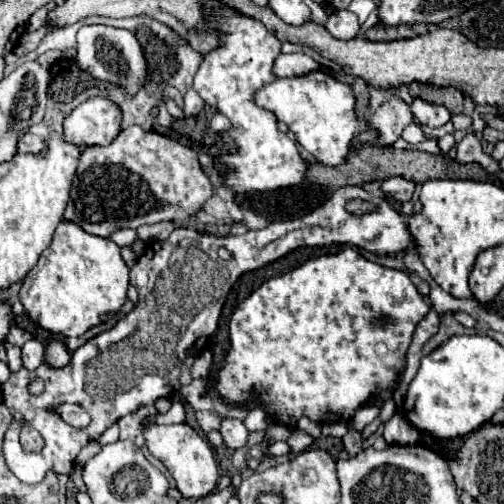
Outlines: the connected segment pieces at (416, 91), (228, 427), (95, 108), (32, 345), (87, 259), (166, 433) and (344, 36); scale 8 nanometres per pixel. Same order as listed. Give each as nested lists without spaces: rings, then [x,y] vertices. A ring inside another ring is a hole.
[[[412,82],[410,84],[410,94],[412,96],[422,96],[424,100],[436,102],[436,104],[444,104],[450,114],[458,114],[464,108],[464,92],[458,90],[456,86],[434,86],[434,84],[420,84],[420,82]]]
[[[224,418],[220,422],[220,434],[222,434],[226,446],[232,448],[232,450],[238,450],[238,448],[246,446],[248,430],[246,430],[244,422],[240,422],[236,418]]]
[[[94,96],[82,102],[64,120],[64,136],[72,144],[110,144],[120,132],[122,112],[108,96]]]
[[[28,340],[22,346],[22,360],[28,370],[36,370],[44,362],[44,346],[38,340]]]
[[[60,222],[52,244],[26,274],[20,288],[20,302],[28,316],[42,328],[62,336],[82,336],[88,328],[106,322],[122,308],[128,280],[128,266],[120,256],[118,244],[92,236],[72,222]]]
[[[186,422],[168,424],[168,426],[152,424],[152,426],[144,428],[144,438],[146,438],[148,450],[158,460],[162,460],[164,466],[170,470],[170,474],[176,480],[176,486],[184,498],[202,498],[202,496],[208,496],[216,488],[216,482],[220,478],[220,469],[214,450],[196,430],[188,428]]]
[[[334,10],[328,20],[326,20],[326,30],[340,40],[352,40],[356,38],[360,24],[358,24],[358,16],[350,10]]]

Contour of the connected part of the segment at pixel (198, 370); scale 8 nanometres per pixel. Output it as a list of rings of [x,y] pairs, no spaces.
[[[204,350],[200,356],[196,356],[196,362],[192,366],[192,378],[206,378],[212,366],[212,352]]]

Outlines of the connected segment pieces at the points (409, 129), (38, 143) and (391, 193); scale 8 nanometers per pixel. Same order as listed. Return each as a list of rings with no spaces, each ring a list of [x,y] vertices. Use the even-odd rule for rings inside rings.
[[[410,124],[410,126],[406,126],[406,128],[404,128],[402,138],[404,138],[406,142],[410,142],[412,146],[416,146],[418,142],[422,142],[422,128],[420,128],[420,126],[416,126],[416,124]]]
[[[22,132],[18,138],[18,152],[38,154],[38,152],[42,152],[42,144],[44,144],[44,140],[40,136],[34,136],[30,132]]]
[[[388,178],[380,184],[380,190],[386,194],[386,198],[390,200],[398,200],[400,204],[408,202],[414,194],[414,182],[410,180],[402,180],[402,178]]]

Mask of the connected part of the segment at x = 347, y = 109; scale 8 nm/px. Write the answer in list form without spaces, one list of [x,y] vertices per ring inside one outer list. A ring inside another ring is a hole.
[[[322,70],[298,78],[278,78],[266,88],[258,90],[254,98],[260,108],[266,108],[286,122],[296,134],[296,140],[324,166],[340,166],[346,162],[352,138],[368,128],[366,120],[356,118],[356,98],[352,86],[338,82]]]

